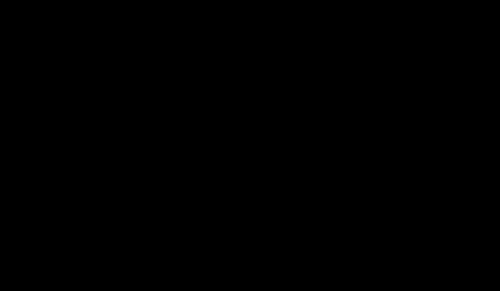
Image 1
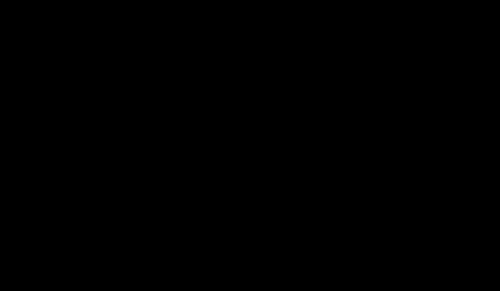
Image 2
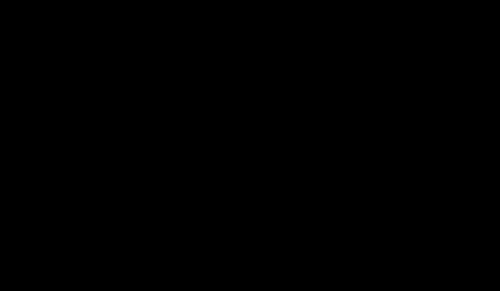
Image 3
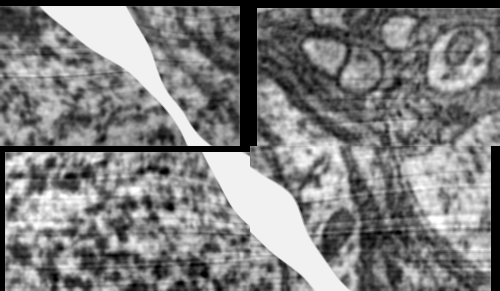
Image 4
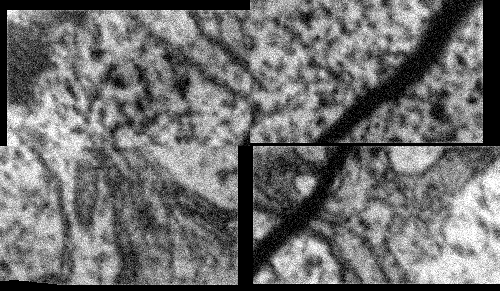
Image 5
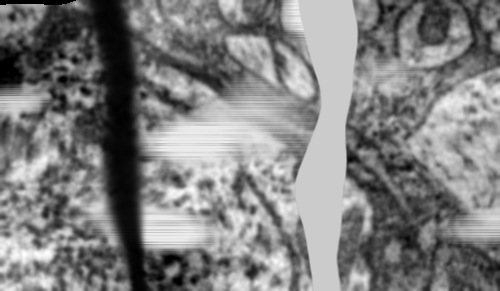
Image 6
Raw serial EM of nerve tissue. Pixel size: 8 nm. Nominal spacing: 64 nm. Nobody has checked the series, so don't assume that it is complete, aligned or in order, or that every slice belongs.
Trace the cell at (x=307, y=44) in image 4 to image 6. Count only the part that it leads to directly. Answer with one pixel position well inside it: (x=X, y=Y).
(x=256, y=54)

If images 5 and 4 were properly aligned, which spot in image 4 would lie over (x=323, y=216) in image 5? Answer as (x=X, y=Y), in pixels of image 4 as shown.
(x=352, y=121)

